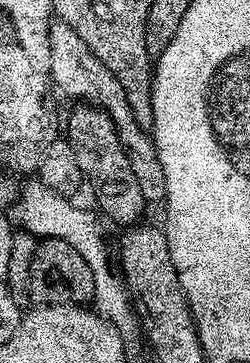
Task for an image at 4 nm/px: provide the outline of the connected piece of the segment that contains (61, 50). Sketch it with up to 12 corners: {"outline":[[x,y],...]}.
{"outline":[[54,23],[47,68],[74,101],[102,108],[146,201],[167,182],[152,135],[119,78],[71,25]]}

